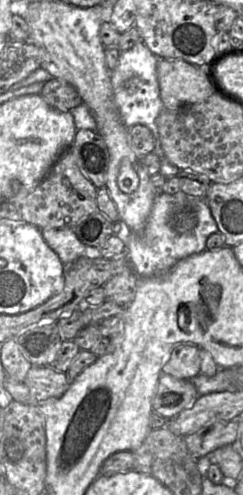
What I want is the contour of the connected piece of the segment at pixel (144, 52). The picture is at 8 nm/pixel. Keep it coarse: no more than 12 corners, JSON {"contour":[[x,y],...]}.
{"contour":[[143,41],[121,52],[110,74],[127,128],[143,125],[155,140],[159,173],[179,168],[165,156],[156,125],[163,110],[158,59]]}

